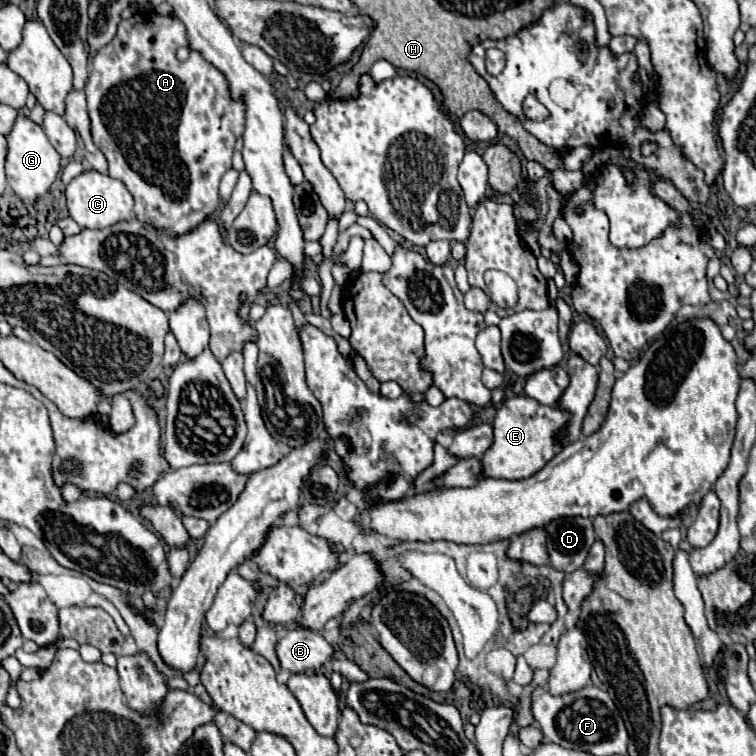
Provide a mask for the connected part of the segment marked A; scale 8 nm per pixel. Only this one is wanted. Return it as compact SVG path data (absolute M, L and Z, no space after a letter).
M136 12L132 18L120 22L116 38L108 46L104 46L104 50L100 50L94 56L90 78L88 78L88 84L84 88L86 102L88 102L86 108L88 108L88 116L90 116L92 140L104 152L104 156L108 158L110 176L122 180L126 184L126 188L130 190L130 194L134 198L134 214L136 214L136 218L140 222L148 222L148 224L152 224L158 230L164 230L168 234L186 234L188 230L196 228L204 218L208 218L210 212L214 212L214 208L220 204L218 184L220 184L224 172L228 168L232 168L234 144L236 144L236 138L244 132L244 114L246 114L246 104L242 100L232 100L226 76L216 66L206 62L202 58L202 54L196 52L196 50L190 50L188 60L180 62L176 58L176 50L180 46L188 46L188 36L186 36L186 26L182 24L182 20L178 16L160 16L156 12Z

